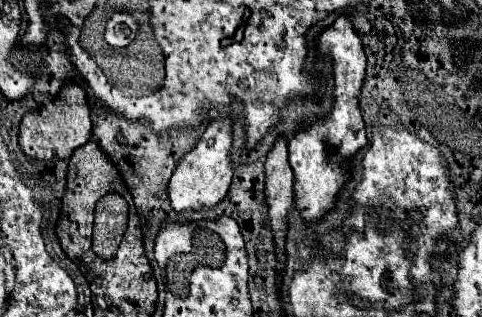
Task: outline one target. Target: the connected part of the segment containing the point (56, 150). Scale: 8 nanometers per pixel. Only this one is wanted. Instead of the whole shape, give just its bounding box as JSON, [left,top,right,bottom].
[19,83,91,159]

